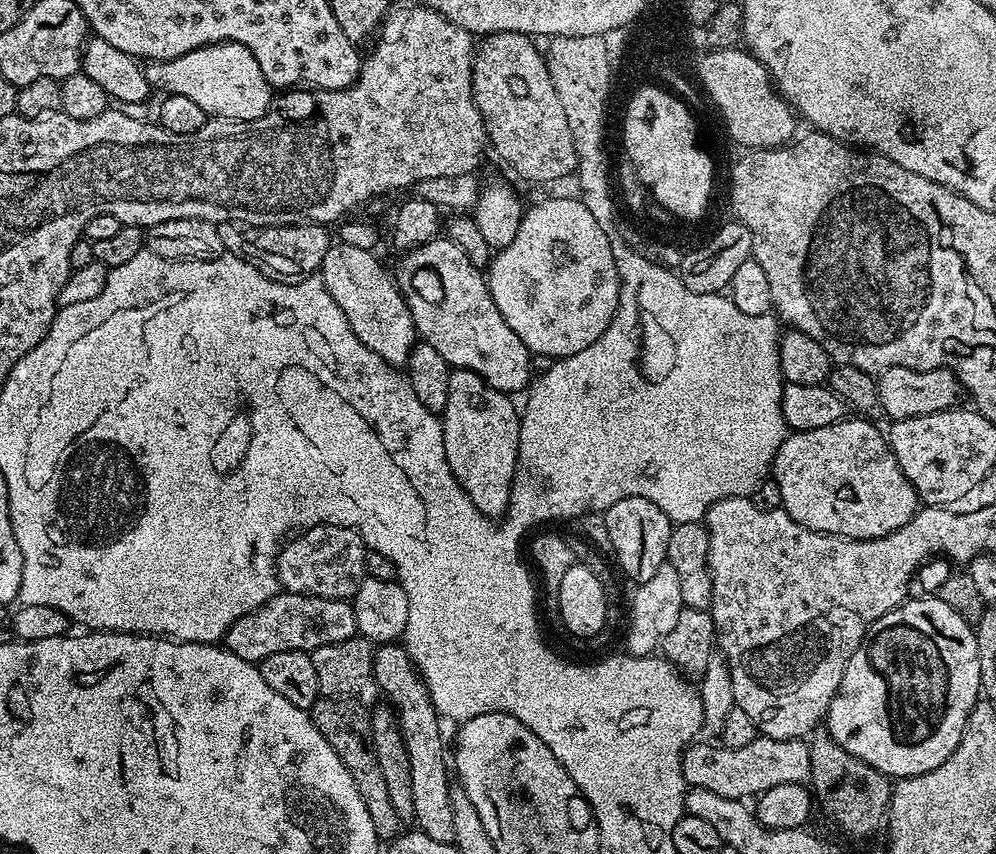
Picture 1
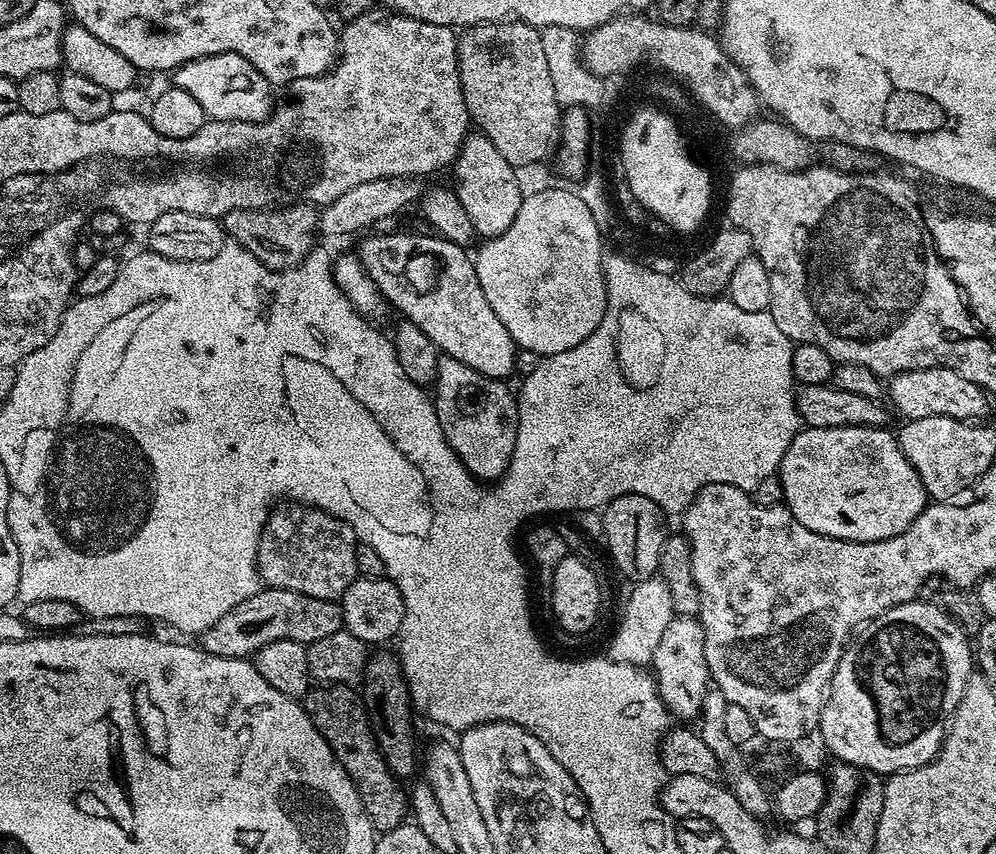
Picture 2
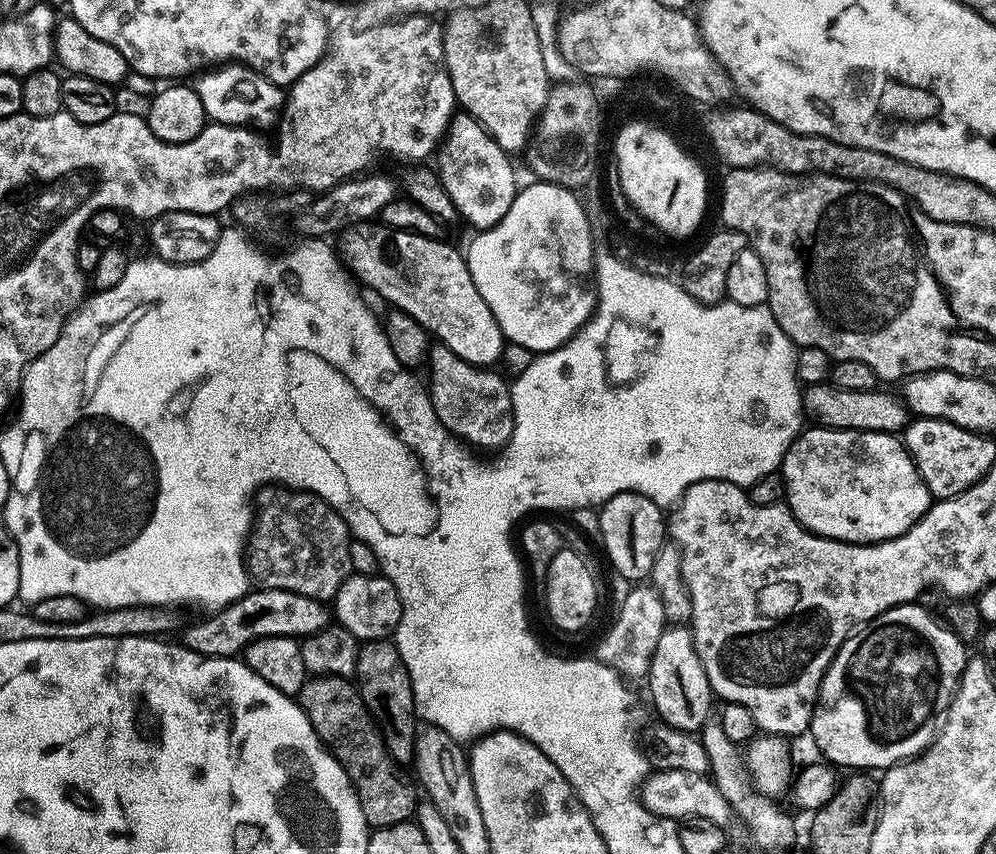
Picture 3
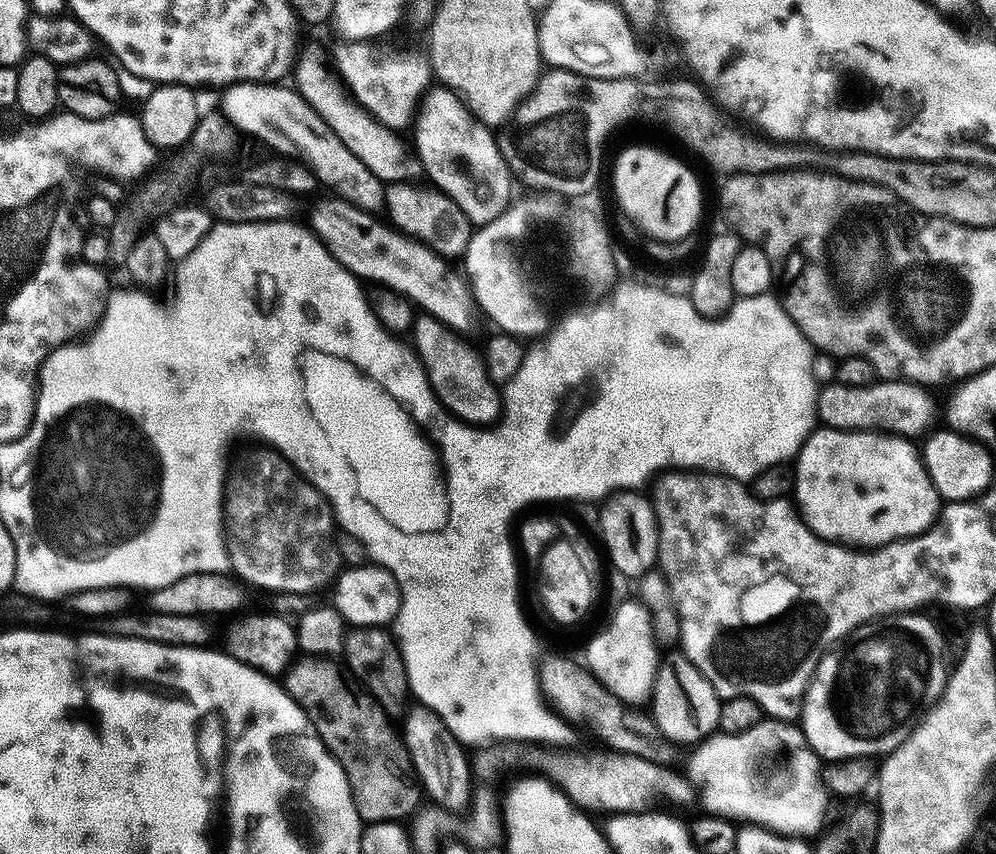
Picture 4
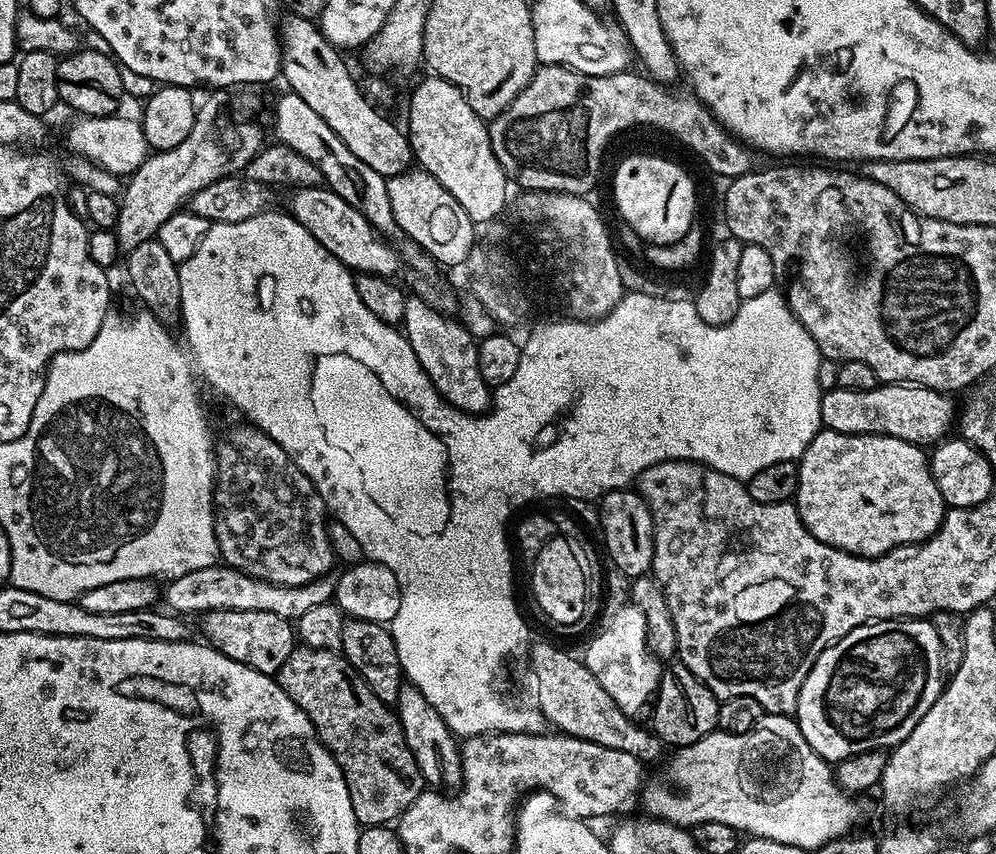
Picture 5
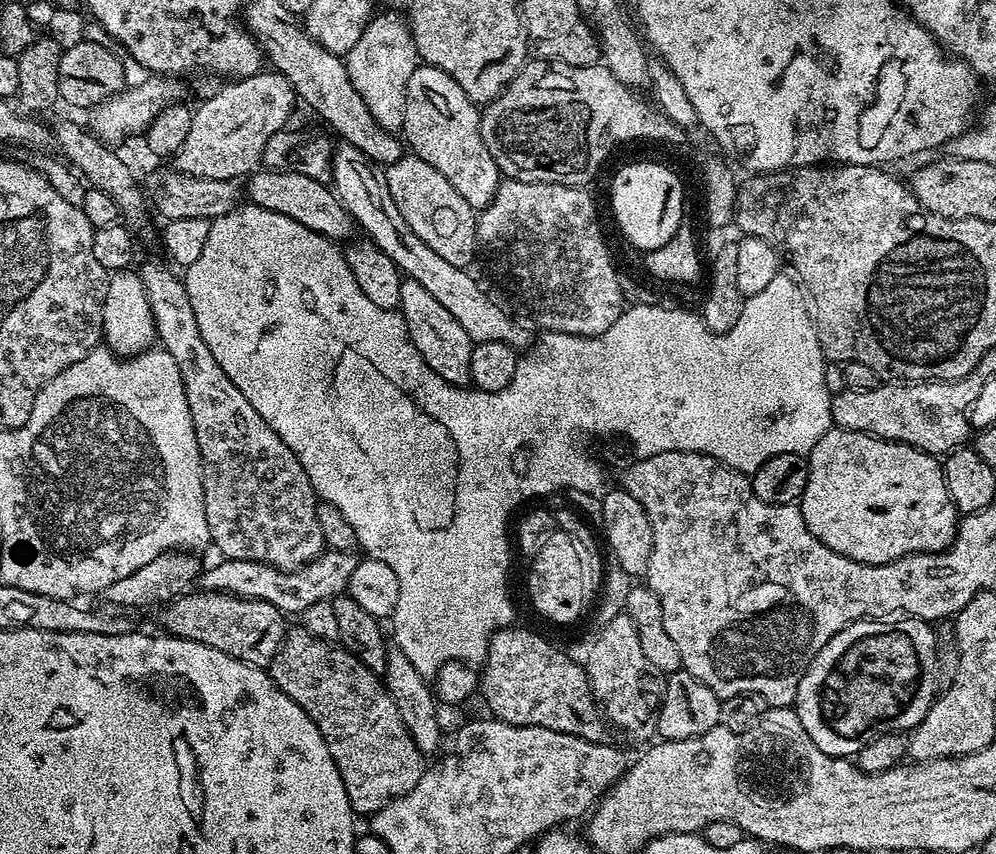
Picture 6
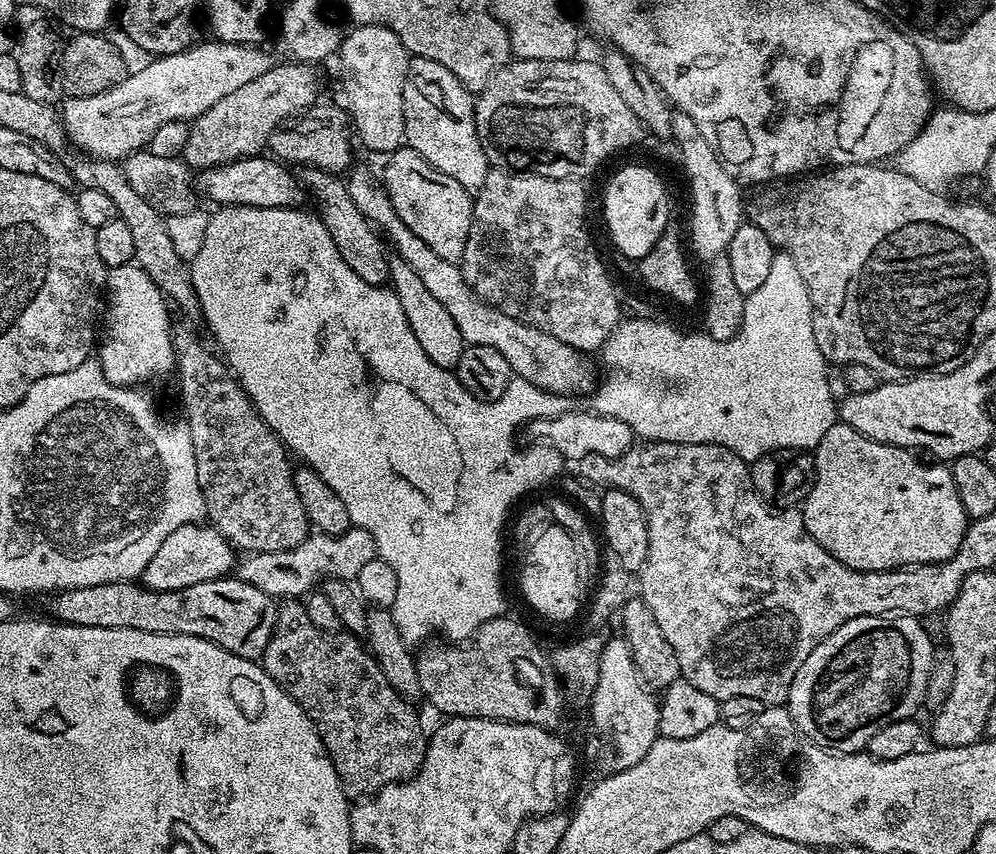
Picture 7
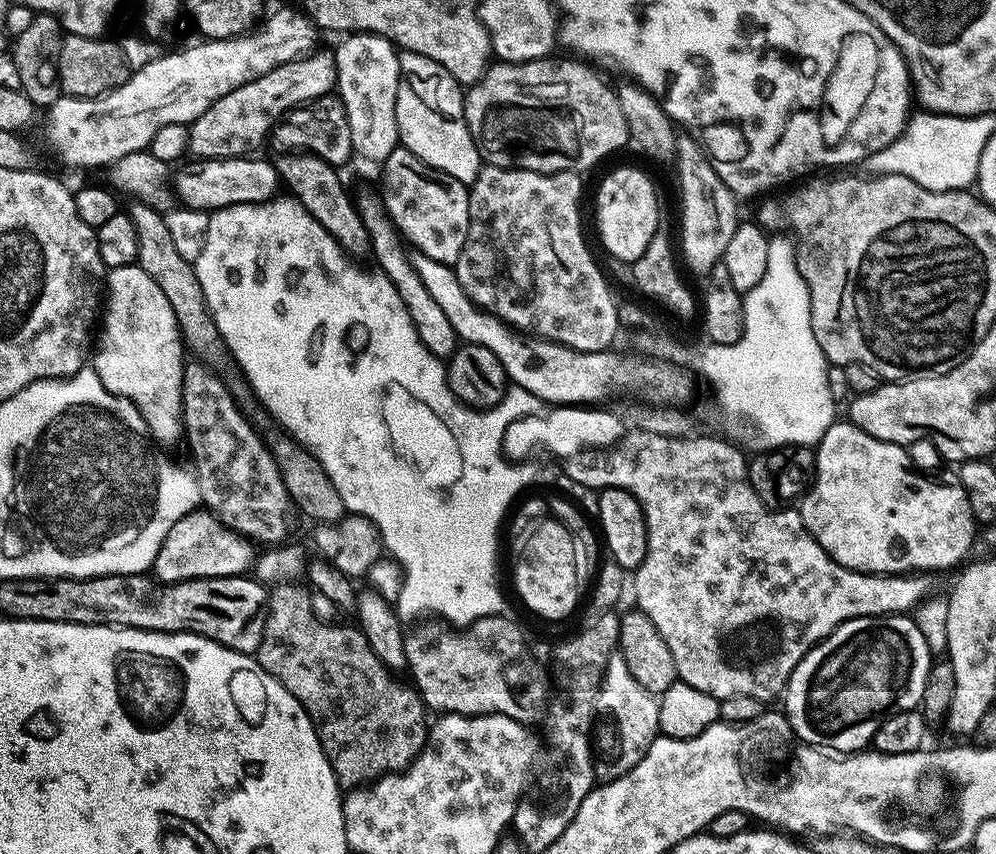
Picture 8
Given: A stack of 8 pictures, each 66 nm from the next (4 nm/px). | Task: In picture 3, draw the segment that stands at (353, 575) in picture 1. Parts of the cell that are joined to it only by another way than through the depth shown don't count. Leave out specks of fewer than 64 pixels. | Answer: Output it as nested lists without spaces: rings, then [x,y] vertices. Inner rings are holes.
[[[265,486],[254,496],[254,515],[246,539],[248,575],[255,583],[257,580],[257,585],[265,588],[281,588],[328,602],[335,597],[342,582],[353,575],[350,566],[352,542],[348,523],[321,496],[299,491],[292,486]]]

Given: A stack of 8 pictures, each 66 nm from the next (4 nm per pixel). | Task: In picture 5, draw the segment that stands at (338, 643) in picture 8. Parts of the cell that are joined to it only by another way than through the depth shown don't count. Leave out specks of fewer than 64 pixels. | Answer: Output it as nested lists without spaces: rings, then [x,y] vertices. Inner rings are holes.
[[[303,646],[293,648],[290,658],[282,662],[278,683],[280,689],[304,711],[306,718],[310,718],[316,737],[335,756],[350,790],[350,802],[354,806],[356,821],[361,826],[388,826],[399,820],[401,814],[414,802],[414,798],[425,791],[426,781],[414,762],[414,754],[410,754],[410,746],[406,746],[400,717],[395,711],[380,701],[378,694],[366,686],[358,670],[354,670],[354,666],[350,666],[348,659],[339,651]]]

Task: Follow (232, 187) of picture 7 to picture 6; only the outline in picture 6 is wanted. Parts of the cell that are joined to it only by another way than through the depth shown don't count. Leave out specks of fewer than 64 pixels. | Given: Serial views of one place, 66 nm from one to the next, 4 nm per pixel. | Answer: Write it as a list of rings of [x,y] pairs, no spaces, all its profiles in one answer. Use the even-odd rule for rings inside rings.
[[[256,170],[247,177],[246,183],[246,196],[248,192],[247,199],[251,203],[278,214],[286,214],[286,218],[302,222],[302,226],[322,234],[327,240],[341,242],[354,232],[352,215],[344,209],[335,191],[322,182],[314,182],[314,178],[306,178],[306,174],[287,170]]]

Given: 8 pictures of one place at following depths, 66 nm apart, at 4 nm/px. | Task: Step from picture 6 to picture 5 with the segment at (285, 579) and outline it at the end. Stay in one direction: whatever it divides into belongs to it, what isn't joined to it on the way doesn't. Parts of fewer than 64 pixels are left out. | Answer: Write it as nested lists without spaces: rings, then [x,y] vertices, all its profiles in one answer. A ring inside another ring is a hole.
[[[217,562],[206,566],[202,570],[190,570],[186,574],[177,576],[167,581],[168,589],[162,592],[163,603],[173,613],[203,614],[216,610],[258,610],[259,612],[273,612],[278,618],[289,622],[295,622],[306,614],[313,606],[327,604],[336,595],[336,580],[331,575],[321,576],[319,580],[313,580],[310,584],[303,584],[297,588],[287,588],[274,582],[266,582],[254,578],[250,574],[240,572],[236,568],[230,568],[223,562]]]

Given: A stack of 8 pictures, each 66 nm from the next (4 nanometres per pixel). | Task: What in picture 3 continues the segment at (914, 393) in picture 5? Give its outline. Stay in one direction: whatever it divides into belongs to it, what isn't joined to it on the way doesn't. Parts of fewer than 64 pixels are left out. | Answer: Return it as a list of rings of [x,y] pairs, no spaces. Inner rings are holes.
[[[831,382],[822,384],[810,384],[803,389],[802,399],[804,411],[809,421],[826,428],[845,428],[846,430],[858,430],[859,432],[890,432],[893,434],[903,433],[910,423],[908,405],[904,403],[899,395],[891,396],[888,392],[881,390],[842,390]]]

